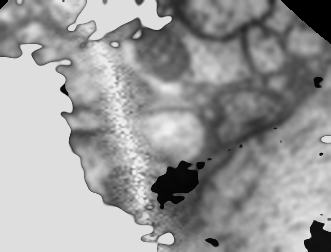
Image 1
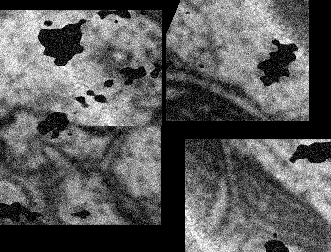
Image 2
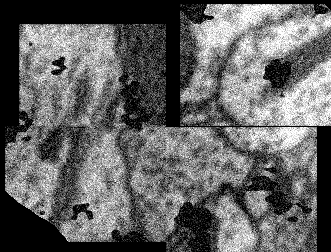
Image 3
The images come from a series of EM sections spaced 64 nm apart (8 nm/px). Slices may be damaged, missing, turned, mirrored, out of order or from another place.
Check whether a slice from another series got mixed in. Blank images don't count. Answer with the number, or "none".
1

